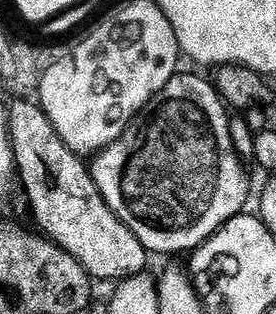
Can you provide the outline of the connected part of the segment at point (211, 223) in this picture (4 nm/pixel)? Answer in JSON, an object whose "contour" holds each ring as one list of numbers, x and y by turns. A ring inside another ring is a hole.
{"contour":[[179,72,164,87,164,91,160,91,157,97,146,106,144,116,141,118,137,128,131,127,126,130,126,134,119,141,112,142,109,147,103,149,101,153,93,158,92,164,89,166,91,175,94,177,96,187,102,192,102,198,108,203,108,207,122,220,132,231,132,235,136,235,136,239,140,239,140,243,151,254,167,254,186,253,202,245,213,233,217,233,222,226,231,221,233,217,239,216,243,212,242,209,246,205,246,200,250,197,250,181,246,178,246,173,242,170,244,165,243,158,238,156,234,149,234,140,230,134,232,128,231,118,226,118,228,114,227,106,218,95,218,90,214,88,209,80,206,81,202,77,197,77,194,73]]}

